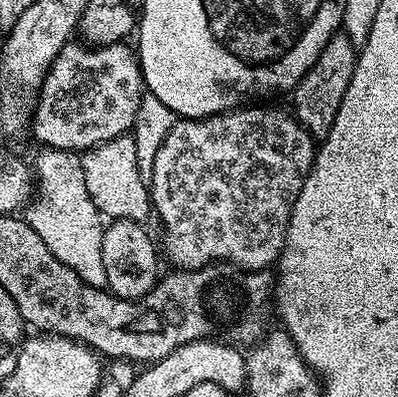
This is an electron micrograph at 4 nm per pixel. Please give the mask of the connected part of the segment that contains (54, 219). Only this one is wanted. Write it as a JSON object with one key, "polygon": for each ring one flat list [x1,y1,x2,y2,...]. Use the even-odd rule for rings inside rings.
{"polygon":[[43,147,40,152,34,163,37,194,25,205,22,219,60,262,82,278,84,284,104,288,106,266,102,266,102,238,106,226,104,216,87,192,82,156,57,148]]}

